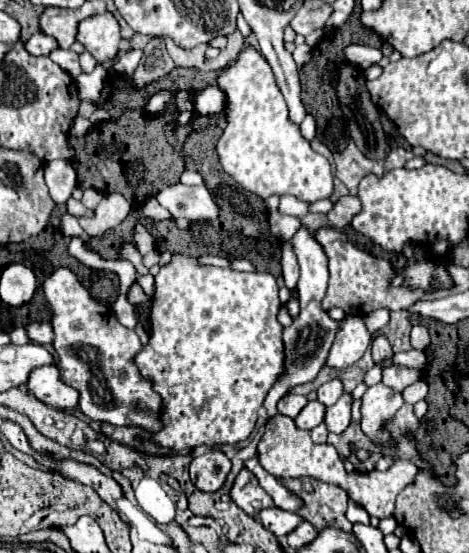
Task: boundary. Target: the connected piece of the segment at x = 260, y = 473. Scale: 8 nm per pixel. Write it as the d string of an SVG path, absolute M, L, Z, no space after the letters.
M253 458L253 460L247 462L247 470L251 470L251 472L255 474L255 478L257 478L259 484L261 484L261 488L273 498L273 502L275 502L277 508L297 512L297 510L303 506L301 500L299 500L295 494L291 494L281 482L277 482L277 478L271 476L271 474L259 464L257 458Z

